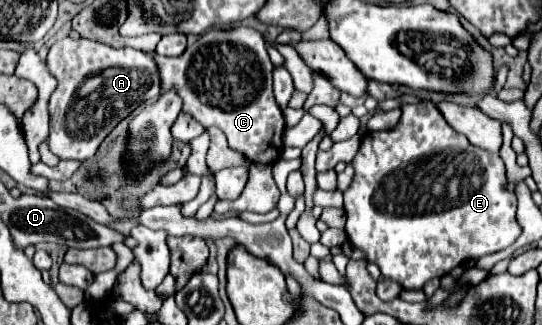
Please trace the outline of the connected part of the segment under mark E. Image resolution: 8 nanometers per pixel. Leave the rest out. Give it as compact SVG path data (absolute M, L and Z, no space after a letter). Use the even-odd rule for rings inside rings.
M433 102L403 104L401 110L403 110L403 114L401 114L401 120L397 126L383 130L383 132L367 132L361 140L359 152L351 162L351 166L355 170L353 180L351 180L349 188L343 192L345 214L347 214L345 232L347 232L347 238L351 240L351 244L367 256L367 262L375 262L381 268L381 274L385 278L401 282L403 288L423 288L429 280L449 274L455 266L459 266L465 260L477 260L485 254L493 254L493 252L499 252L499 250L511 246L519 238L521 226L515 218L517 196L505 190L505 166L503 166L503 160L499 158L499 154L491 154L487 150L479 150L477 146L471 146L471 142L467 142L467 138L463 134L459 138L459 134L445 122L443 114L439 114L439 108Z

